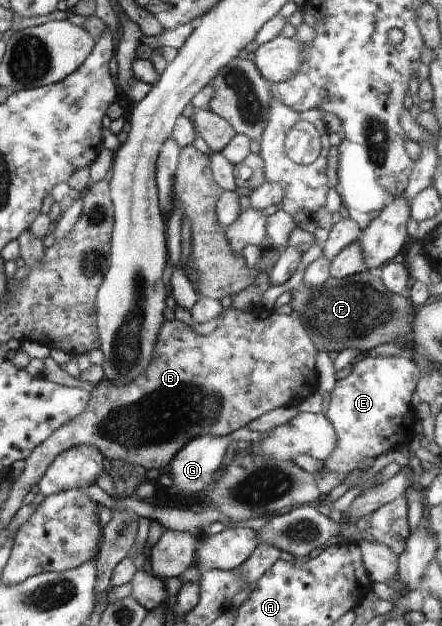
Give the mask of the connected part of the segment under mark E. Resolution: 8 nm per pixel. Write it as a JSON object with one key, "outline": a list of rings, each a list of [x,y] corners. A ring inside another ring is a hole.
{"outline":[[[363,356],[352,366],[351,373],[345,378],[336,380],[332,389],[331,403],[326,413],[327,420],[337,435],[337,444],[333,452],[320,466],[325,471],[348,475],[355,468],[368,470],[374,460],[388,450],[399,450],[417,436],[422,428],[411,405],[411,396],[416,392],[420,379],[420,368],[408,356]]]}

